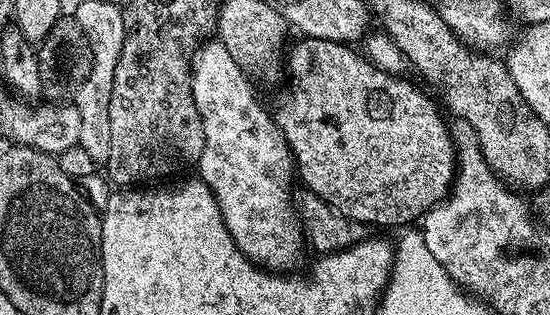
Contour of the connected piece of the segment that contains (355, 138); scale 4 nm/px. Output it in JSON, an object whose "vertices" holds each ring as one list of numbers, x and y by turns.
{"vertices":[[302,37,294,46,292,45,289,46,288,56,284,61,285,68,290,68,290,86,287,87,286,94,279,99,278,110,274,109,272,116,275,124,278,125,278,130,284,135,291,157,294,158,297,180,303,181,311,189,309,192,313,196,330,205,340,215,350,217,367,227,373,227,373,225,409,226,417,222,422,214,428,212,433,205,446,200,450,186,454,184,456,142,452,136,451,126,449,124,446,126,445,119,438,114,439,106,437,104,434,106,410,82,401,81,403,79,401,76,385,73,382,69,375,67,359,50,359,54,357,53,357,48,349,44,332,42,328,39]]}

